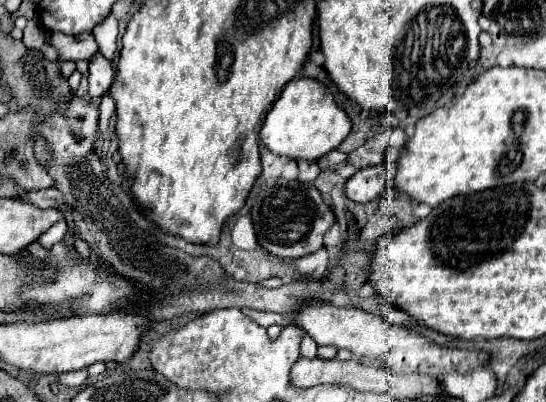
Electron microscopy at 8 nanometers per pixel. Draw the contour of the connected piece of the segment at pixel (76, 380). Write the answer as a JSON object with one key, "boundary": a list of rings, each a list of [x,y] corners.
{"boundary":[[[81,368],[81,370],[77,370],[77,372],[63,372],[63,374],[59,376],[61,384],[67,384],[67,386],[81,386],[81,384],[87,382],[87,378],[89,378],[87,368]]]}

